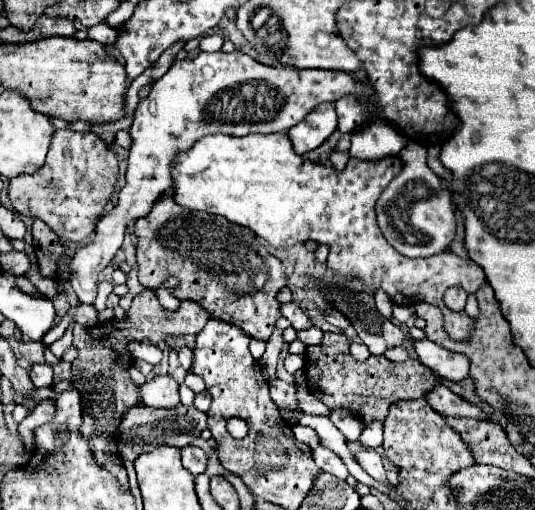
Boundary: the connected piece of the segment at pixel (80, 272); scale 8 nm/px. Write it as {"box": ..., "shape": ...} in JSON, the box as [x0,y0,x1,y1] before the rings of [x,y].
{"box":[67,51,371,303],"shape":[[[241,51],[233,53],[197,53],[193,59],[175,61],[169,71],[151,83],[149,95],[139,99],[129,129],[133,145],[129,151],[127,185],[119,193],[119,203],[97,223],[97,235],[91,245],[81,247],[69,261],[67,281],[73,285],[81,303],[93,303],[97,297],[97,275],[111,263],[123,243],[125,227],[131,219],[145,217],[163,193],[173,189],[173,165],[179,153],[189,151],[201,137],[211,133],[245,137],[249,133],[277,133],[297,125],[317,105],[353,95],[365,103],[371,95],[371,83],[359,81],[341,71],[323,69],[275,69],[257,63]]]}

